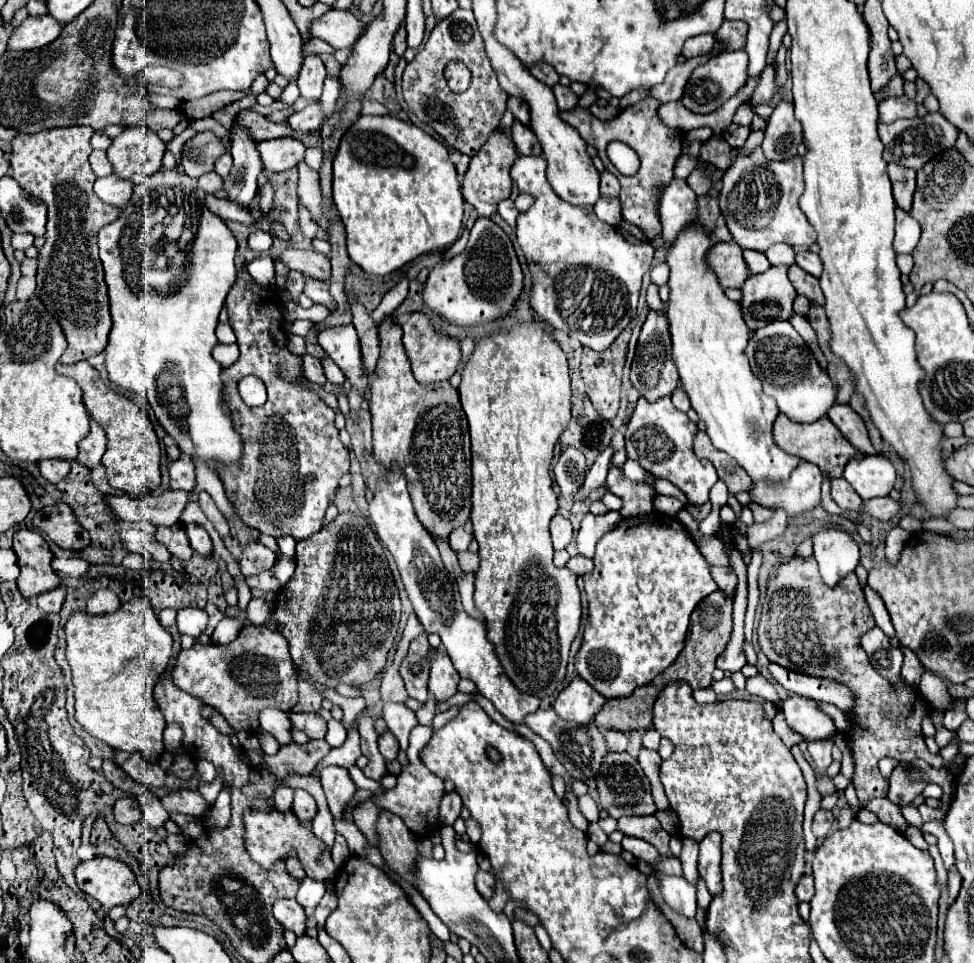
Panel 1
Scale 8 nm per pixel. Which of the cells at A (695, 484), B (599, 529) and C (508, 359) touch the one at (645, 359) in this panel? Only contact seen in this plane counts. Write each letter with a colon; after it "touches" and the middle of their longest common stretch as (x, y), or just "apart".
A: touches (654, 400)
B: apart
C: apart

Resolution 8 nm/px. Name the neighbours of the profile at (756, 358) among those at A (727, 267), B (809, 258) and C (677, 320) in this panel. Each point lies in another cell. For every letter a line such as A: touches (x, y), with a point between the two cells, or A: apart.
A: apart
B: apart
C: touches (758, 377)

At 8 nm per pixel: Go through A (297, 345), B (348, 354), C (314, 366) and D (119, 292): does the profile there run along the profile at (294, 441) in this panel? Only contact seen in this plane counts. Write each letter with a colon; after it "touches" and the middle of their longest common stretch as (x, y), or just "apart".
A: touches (289, 350)
B: apart
C: touches (301, 367)
D: touches (231, 415)

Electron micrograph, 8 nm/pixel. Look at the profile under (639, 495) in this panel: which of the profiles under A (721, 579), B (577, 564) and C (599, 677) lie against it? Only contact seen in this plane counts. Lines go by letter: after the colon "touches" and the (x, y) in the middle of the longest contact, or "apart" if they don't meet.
A: apart
B: apart
C: touches (638, 517)

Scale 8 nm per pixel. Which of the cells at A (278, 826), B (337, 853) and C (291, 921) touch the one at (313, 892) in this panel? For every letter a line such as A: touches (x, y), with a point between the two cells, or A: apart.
A: touches (315, 880)
B: apart
C: touches (299, 904)

